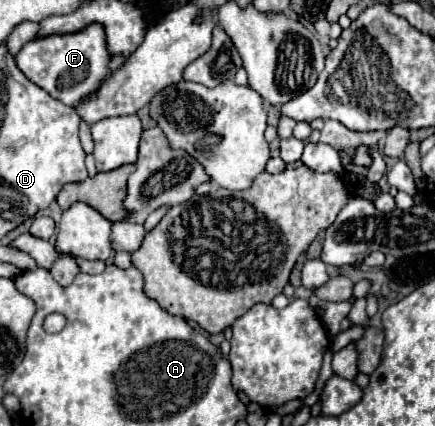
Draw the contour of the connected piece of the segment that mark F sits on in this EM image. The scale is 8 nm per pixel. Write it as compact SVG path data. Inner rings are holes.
M94 22L72 34L52 34L30 40L30 44L24 44L18 52L16 64L34 84L44 88L52 98L68 106L78 106L102 86L102 80L106 80L106 76L110 76L110 58L112 54L106 44L106 32L102 24Z

